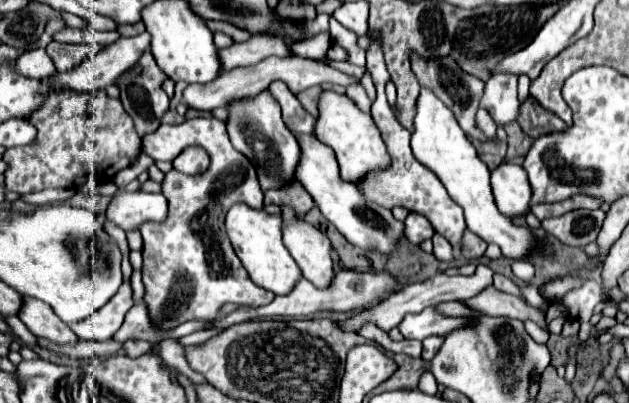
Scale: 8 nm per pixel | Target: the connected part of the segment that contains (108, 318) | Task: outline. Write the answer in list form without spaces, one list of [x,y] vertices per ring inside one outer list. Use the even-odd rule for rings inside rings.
[[[124,281],[116,297],[104,309],[98,309],[92,317],[88,317],[88,321],[70,325],[70,329],[84,341],[108,341],[116,335],[116,331],[124,321],[126,311],[132,305],[134,305],[132,289],[130,289],[130,283]]]

